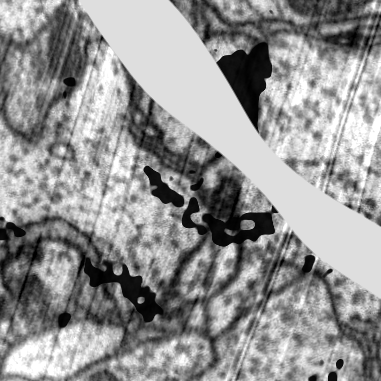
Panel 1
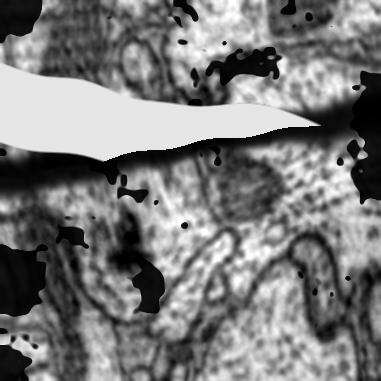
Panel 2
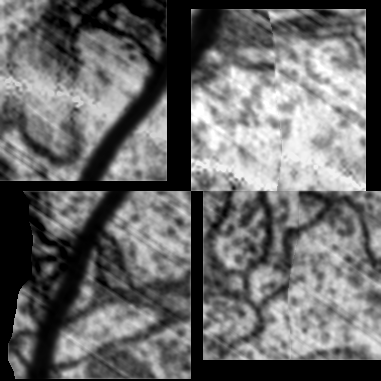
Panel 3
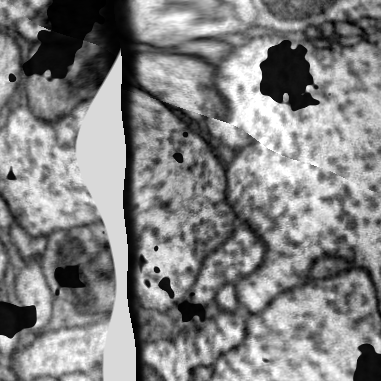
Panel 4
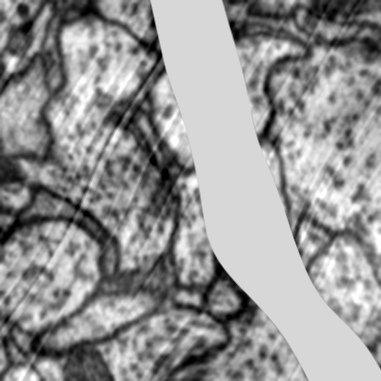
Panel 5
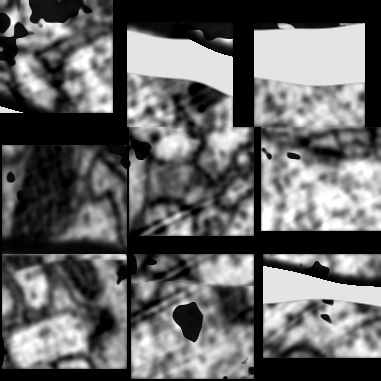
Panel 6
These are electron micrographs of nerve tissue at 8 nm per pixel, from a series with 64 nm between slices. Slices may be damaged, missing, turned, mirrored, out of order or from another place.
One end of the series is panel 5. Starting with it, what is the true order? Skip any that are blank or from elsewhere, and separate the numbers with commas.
5, 3, 1, 4, 6, 2

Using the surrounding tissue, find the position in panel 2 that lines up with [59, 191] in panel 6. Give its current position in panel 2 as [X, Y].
[87, 53]

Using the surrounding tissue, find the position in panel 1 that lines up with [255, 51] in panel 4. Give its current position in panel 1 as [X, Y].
[273, 46]

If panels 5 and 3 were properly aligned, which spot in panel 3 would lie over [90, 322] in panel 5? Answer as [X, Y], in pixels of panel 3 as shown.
[112, 321]

